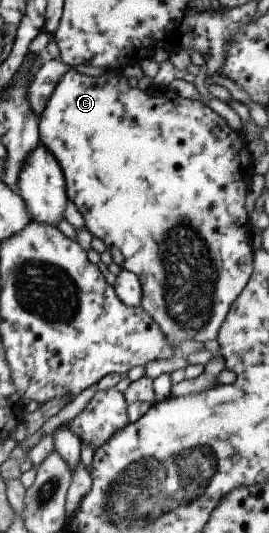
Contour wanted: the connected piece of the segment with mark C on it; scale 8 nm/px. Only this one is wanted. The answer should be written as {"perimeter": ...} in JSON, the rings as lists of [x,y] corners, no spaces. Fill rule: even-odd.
{"perimeter":[[[73,68],[55,84],[53,93],[45,102],[45,109],[38,117],[38,135],[41,145],[55,157],[65,181],[65,195],[75,205],[83,218],[83,225],[92,237],[103,241],[113,263],[137,276],[141,284],[141,309],[157,323],[167,345],[178,348],[183,341],[209,341],[217,337],[217,332],[230,305],[249,279],[253,269],[253,249],[251,247],[252,227],[245,212],[246,186],[253,175],[253,158],[247,151],[247,140],[239,130],[231,129],[225,120],[204,106],[198,100],[182,98],[175,94],[147,95],[137,86],[131,87],[121,73],[106,76],[85,76]]]}

